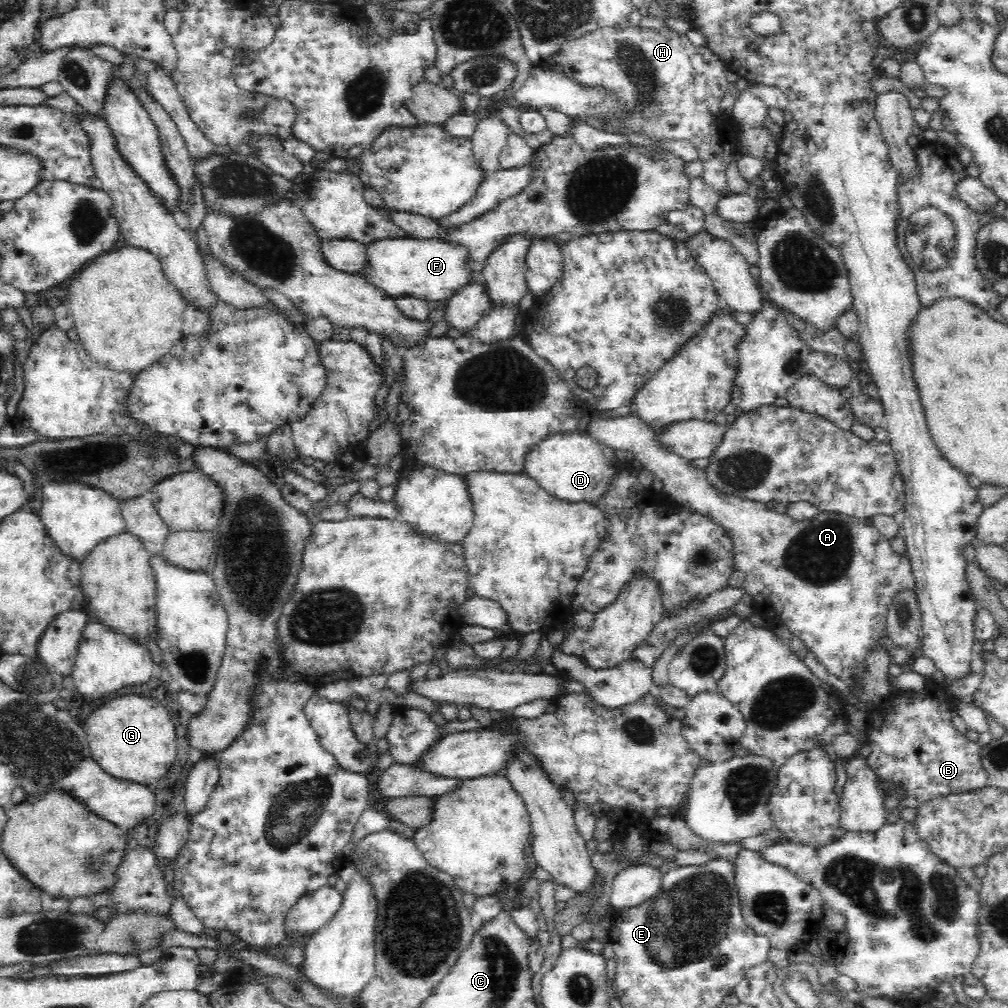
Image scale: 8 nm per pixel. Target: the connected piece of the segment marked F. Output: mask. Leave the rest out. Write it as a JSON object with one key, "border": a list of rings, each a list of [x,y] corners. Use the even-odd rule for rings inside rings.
{"border":[[[412,238],[380,239],[366,245],[366,266],[359,275],[373,288],[396,300],[414,297],[424,301],[450,299],[460,288],[474,282],[474,276],[466,263],[466,251],[462,247],[446,245],[437,239],[416,240]]]}

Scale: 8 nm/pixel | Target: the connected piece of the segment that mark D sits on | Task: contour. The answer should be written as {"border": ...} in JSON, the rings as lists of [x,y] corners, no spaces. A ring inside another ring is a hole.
{"border":[[[580,431],[550,433],[524,455],[522,472],[561,501],[595,501],[603,495],[620,454]]]}

